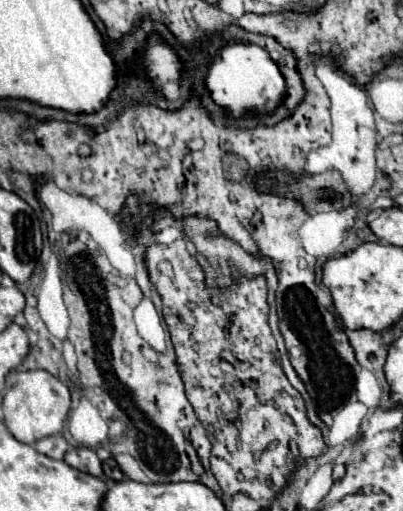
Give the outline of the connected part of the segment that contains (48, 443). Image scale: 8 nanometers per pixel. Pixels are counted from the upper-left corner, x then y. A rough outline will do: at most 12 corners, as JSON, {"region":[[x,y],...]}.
{"region":[[61,434],[35,444],[41,454],[63,460],[69,444]]}

